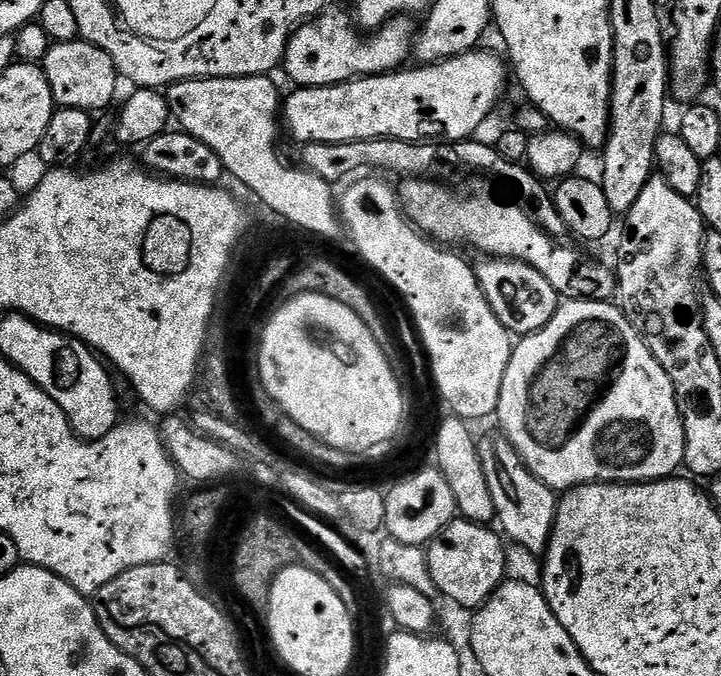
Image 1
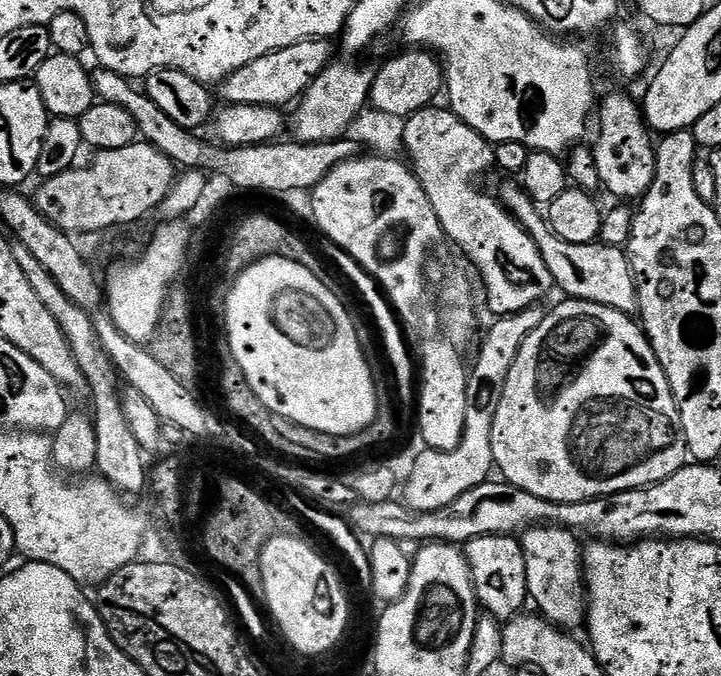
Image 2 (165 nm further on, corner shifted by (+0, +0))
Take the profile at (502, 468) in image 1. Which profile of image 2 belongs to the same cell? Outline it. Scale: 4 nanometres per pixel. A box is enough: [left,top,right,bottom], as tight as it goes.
[519,526,586,630]

